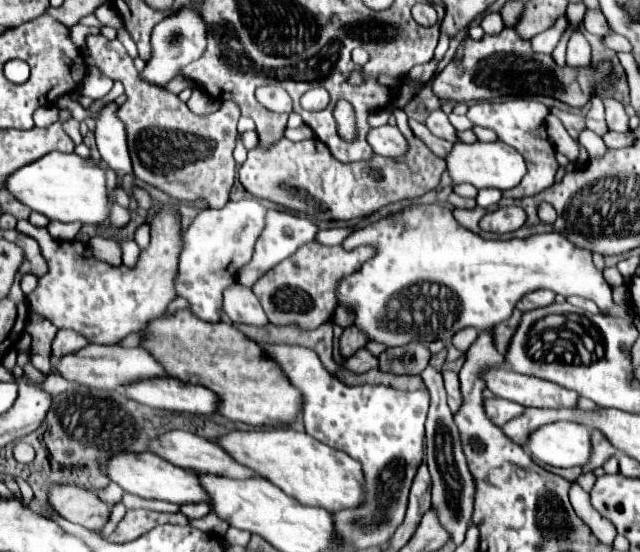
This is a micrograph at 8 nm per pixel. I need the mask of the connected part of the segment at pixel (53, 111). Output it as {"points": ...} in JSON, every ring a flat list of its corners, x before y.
{"points":[[48,105,37,109,33,115,34,124,39,128,46,128,59,119,60,110,55,105]]}

